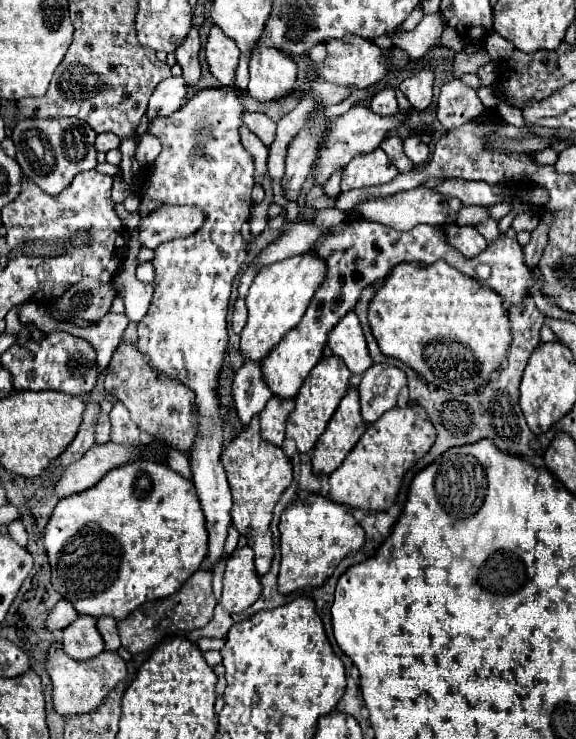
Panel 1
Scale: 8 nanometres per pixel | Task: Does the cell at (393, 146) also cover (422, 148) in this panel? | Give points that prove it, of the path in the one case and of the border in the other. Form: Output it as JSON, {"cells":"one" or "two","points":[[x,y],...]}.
{"cells":"two","points":[[404,141],[405,154],[407,155],[407,158],[409,158],[409,160],[411,160],[411,162],[415,164],[416,167]]}

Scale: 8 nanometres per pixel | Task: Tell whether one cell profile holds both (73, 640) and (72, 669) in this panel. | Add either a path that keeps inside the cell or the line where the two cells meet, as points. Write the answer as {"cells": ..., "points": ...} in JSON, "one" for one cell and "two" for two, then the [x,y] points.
{"cells":"two","points":[[62,642],[64,651],[73,660],[87,661],[104,651]]}

